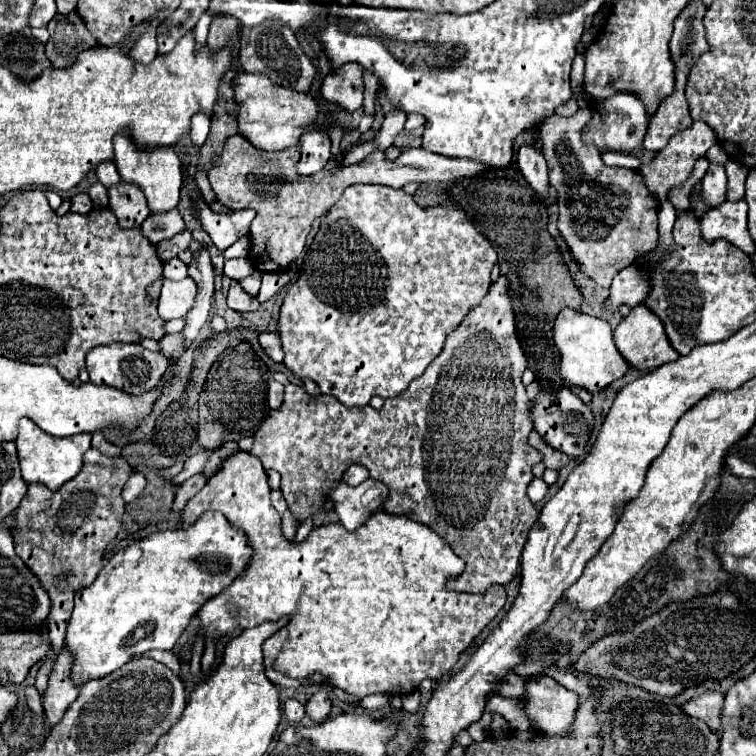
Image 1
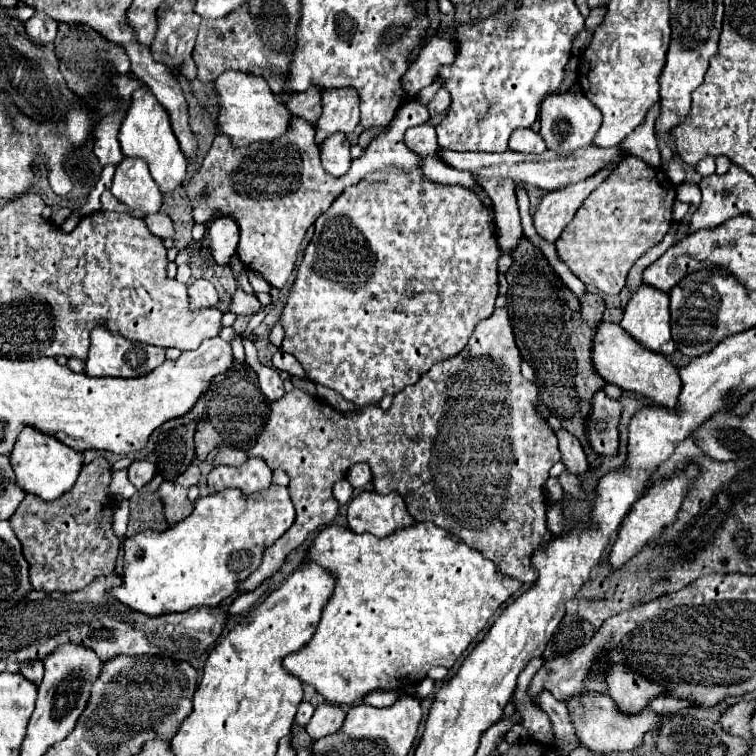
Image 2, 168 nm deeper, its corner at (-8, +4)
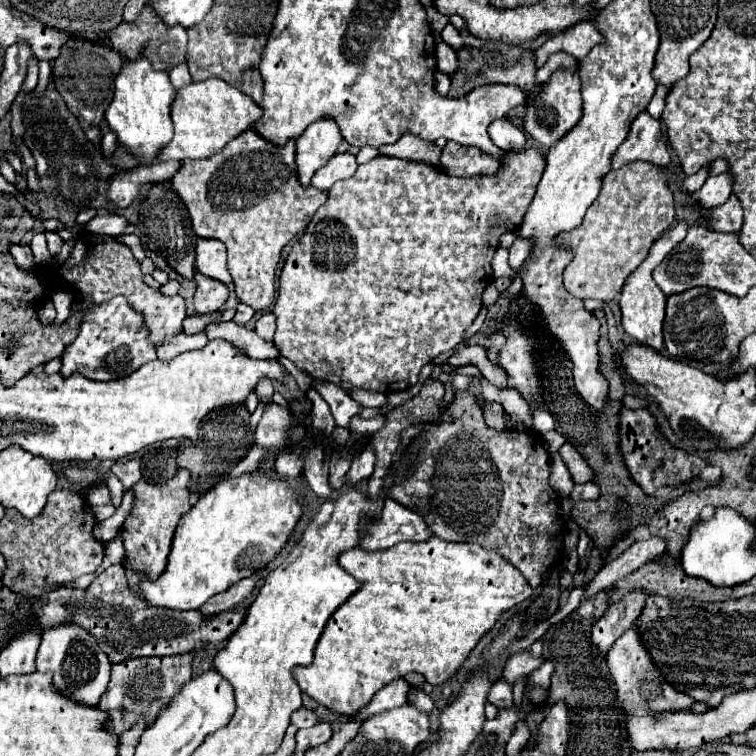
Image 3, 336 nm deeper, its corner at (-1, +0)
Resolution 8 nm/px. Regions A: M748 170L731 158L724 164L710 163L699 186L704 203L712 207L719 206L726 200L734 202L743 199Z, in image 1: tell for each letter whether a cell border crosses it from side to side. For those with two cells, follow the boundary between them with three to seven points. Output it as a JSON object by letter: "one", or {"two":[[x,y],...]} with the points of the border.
{"A":{"two":[[724,164],[726,182],[726,199]]}}

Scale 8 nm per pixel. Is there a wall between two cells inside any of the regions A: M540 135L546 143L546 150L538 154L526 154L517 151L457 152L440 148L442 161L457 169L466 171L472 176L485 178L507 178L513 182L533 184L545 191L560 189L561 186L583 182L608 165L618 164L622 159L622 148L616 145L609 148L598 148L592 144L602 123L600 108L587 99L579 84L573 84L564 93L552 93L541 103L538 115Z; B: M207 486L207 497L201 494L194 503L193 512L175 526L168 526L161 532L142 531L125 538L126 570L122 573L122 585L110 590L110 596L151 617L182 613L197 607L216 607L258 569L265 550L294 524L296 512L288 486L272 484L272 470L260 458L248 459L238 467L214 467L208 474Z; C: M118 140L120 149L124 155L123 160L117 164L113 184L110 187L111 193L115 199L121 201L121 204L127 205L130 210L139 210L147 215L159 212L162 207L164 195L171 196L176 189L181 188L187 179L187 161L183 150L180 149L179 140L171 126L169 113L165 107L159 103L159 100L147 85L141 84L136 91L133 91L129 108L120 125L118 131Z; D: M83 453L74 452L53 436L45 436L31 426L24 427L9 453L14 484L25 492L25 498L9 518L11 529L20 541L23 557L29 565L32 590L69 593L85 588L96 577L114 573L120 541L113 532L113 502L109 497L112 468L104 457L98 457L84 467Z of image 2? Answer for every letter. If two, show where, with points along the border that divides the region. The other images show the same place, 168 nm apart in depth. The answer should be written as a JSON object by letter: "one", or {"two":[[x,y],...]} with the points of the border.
{"A":{"two":[[591,144],[576,148],[567,154],[557,153],[546,148]]},"B":{"two":[[271,483],[267,488],[250,493],[235,487],[224,488],[212,493],[207,492]]},"C":{"two":[[124,157],[142,158],[153,180],[164,194]]},"D":{"two":[[83,466],[72,485],[57,498],[43,500],[38,496],[29,493],[25,494]]}}

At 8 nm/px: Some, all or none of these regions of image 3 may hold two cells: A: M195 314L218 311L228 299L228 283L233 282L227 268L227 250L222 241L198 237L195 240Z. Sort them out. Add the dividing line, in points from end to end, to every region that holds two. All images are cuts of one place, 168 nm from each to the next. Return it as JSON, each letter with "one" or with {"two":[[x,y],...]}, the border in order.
{"A":{"two":[[196,273],[199,271],[226,284]]}}

